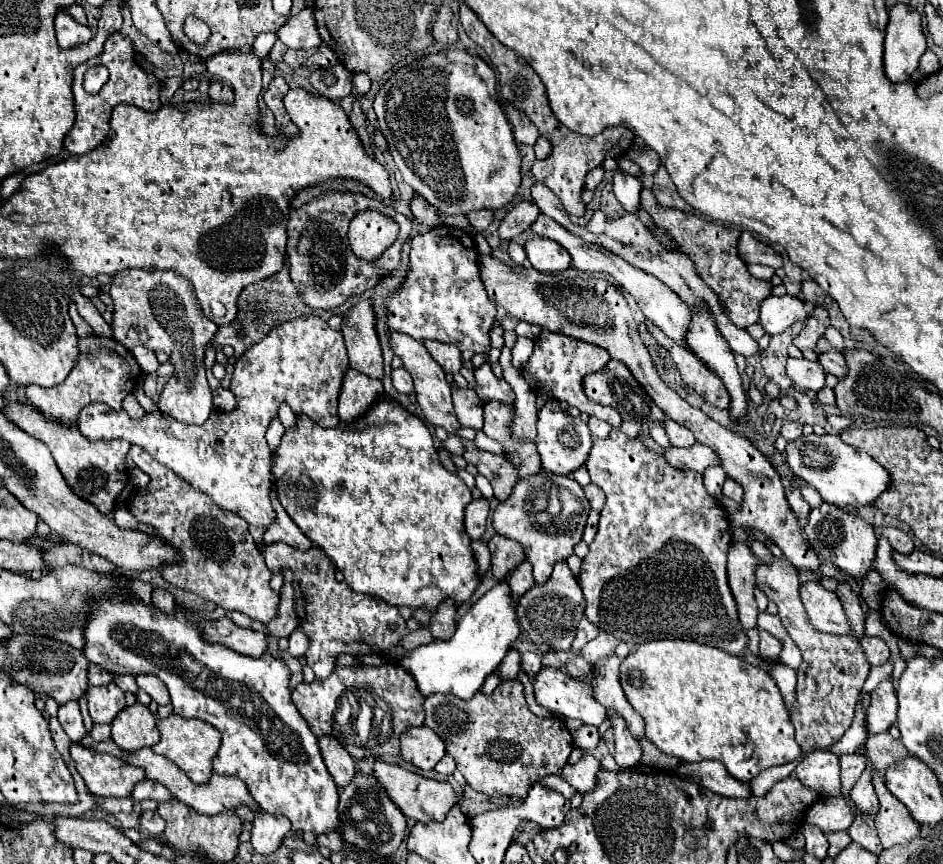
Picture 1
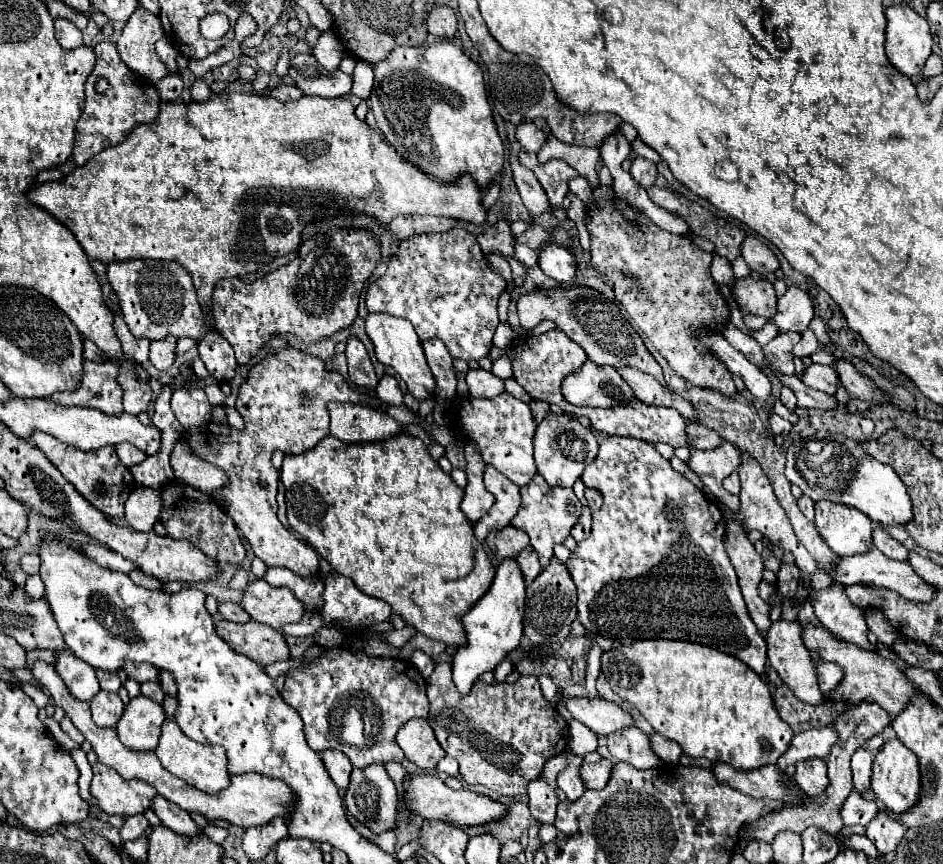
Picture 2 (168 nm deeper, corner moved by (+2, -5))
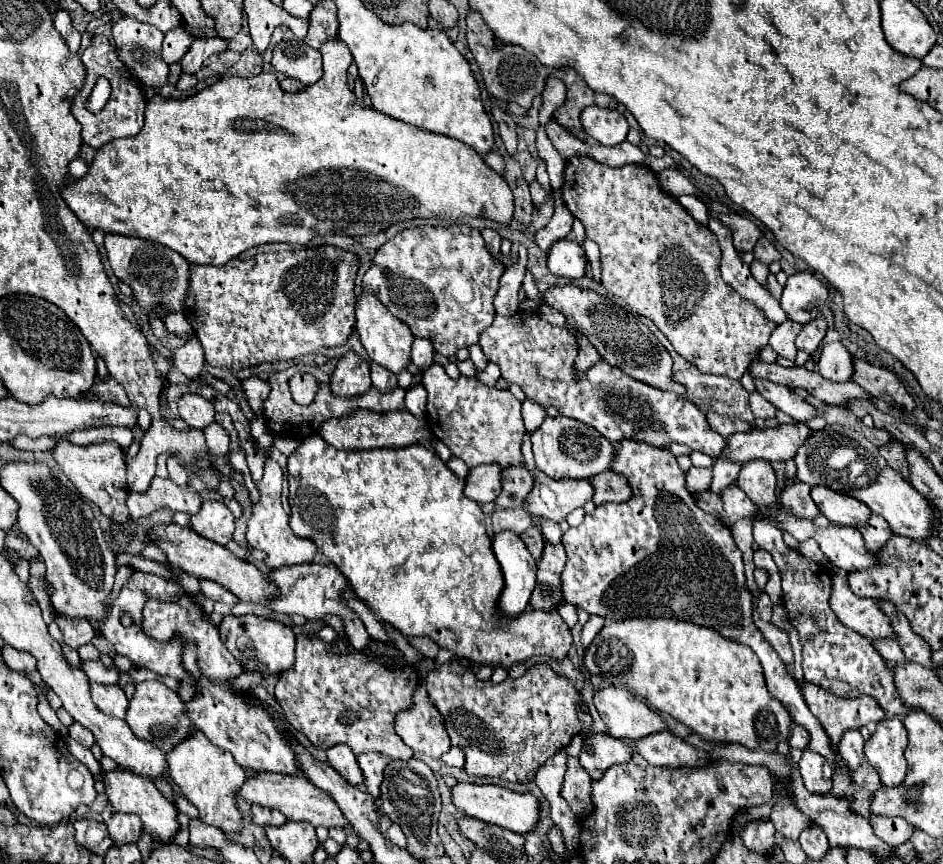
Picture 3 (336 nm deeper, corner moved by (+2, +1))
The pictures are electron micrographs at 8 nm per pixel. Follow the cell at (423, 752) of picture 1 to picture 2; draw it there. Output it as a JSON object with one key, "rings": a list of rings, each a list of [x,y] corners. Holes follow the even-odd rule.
{"rings":[[[411,719],[407,721],[399,733],[397,743],[403,749],[405,757],[425,771],[433,771],[445,751],[441,749],[439,741],[433,735],[433,729],[425,719]]]}

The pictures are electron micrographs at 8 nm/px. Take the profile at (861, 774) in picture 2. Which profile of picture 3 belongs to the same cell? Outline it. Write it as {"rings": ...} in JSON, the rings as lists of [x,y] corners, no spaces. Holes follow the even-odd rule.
{"rings":[[[849,729],[843,733],[843,737],[837,745],[837,751],[845,759],[849,769],[855,769],[857,765],[861,765],[865,761],[863,745],[865,745],[865,739],[861,737],[861,733],[857,729]]]}

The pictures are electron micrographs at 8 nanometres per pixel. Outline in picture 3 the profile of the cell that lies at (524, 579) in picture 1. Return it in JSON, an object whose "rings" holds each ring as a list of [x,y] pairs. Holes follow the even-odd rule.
{"rings":[[[533,525],[531,529],[527,529],[525,533],[521,533],[521,539],[525,541],[527,549],[531,551],[533,559],[541,559],[541,553],[543,553],[543,537],[541,537],[541,531]]]}

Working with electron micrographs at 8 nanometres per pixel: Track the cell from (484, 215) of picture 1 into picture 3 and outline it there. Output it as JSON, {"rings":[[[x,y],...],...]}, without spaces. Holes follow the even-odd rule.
{"rings":[[[489,151],[489,153],[485,153],[485,155],[483,155],[483,159],[485,159],[485,163],[487,163],[495,173],[503,175],[505,161],[503,161],[503,157],[501,157],[497,151]]]}

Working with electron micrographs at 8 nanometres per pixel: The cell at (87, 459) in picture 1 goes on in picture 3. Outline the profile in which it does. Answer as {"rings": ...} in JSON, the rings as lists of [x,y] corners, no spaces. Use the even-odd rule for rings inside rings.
{"rings":[[[59,441],[53,455],[61,465],[63,473],[71,479],[73,485],[77,485],[77,491],[83,493],[83,497],[87,497],[91,503],[95,503],[103,515],[113,521],[129,521],[129,511],[125,505],[125,497],[129,495],[125,479],[125,459],[121,447],[115,441],[85,447],[73,445],[69,441]]]}

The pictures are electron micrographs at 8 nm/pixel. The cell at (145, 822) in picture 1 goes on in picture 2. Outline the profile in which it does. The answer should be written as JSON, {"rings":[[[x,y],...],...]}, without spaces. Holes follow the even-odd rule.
{"rings":[[[131,815],[131,817],[125,817],[125,823],[121,827],[121,839],[123,841],[133,841],[137,837],[141,837],[145,831],[147,831],[149,823],[143,815]]]}

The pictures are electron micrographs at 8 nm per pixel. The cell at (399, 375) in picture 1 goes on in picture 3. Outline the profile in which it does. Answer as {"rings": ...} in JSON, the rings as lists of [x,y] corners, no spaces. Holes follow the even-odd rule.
{"rings":[[[371,363],[371,379],[373,379],[373,387],[377,387],[383,393],[393,391],[397,387],[397,375],[389,373],[389,369],[385,369],[383,365]]]}

